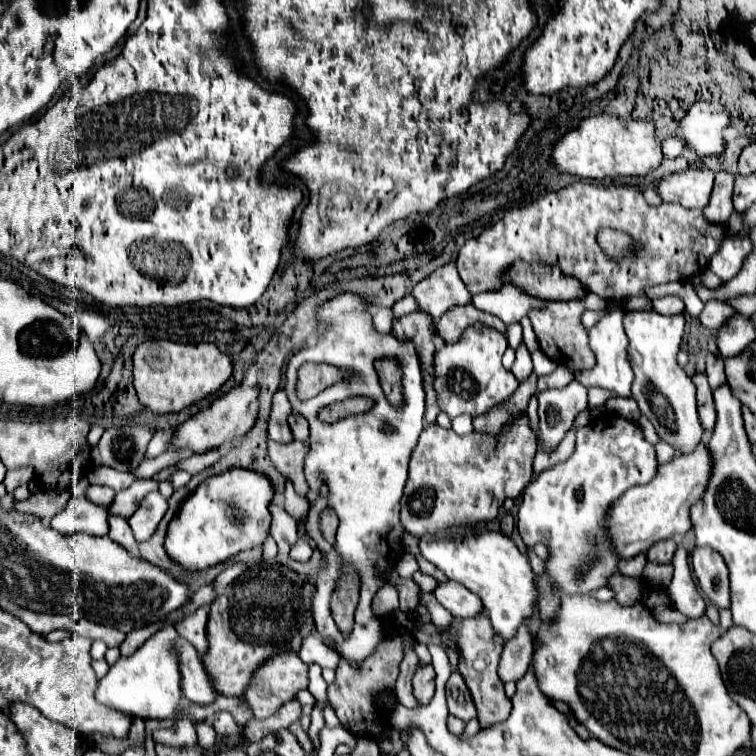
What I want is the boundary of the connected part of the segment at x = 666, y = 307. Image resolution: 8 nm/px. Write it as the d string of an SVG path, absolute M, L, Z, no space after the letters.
M663 296L663 298L655 298L651 300L653 310L661 312L661 314L681 314L685 310L685 304L681 298L677 296Z

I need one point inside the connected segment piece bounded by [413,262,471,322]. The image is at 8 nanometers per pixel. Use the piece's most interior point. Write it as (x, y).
(442, 289)

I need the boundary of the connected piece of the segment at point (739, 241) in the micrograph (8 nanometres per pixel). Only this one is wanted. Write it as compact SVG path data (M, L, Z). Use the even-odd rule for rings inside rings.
M727 238L719 252L713 254L709 262L709 270L717 274L723 282L731 280L739 274L743 260L753 252L753 244L749 238Z

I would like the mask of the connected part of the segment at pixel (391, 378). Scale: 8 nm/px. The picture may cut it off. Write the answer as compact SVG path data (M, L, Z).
M379 358L375 364L381 388L387 400L395 407L403 405L403 390L401 390L401 366L395 358Z

